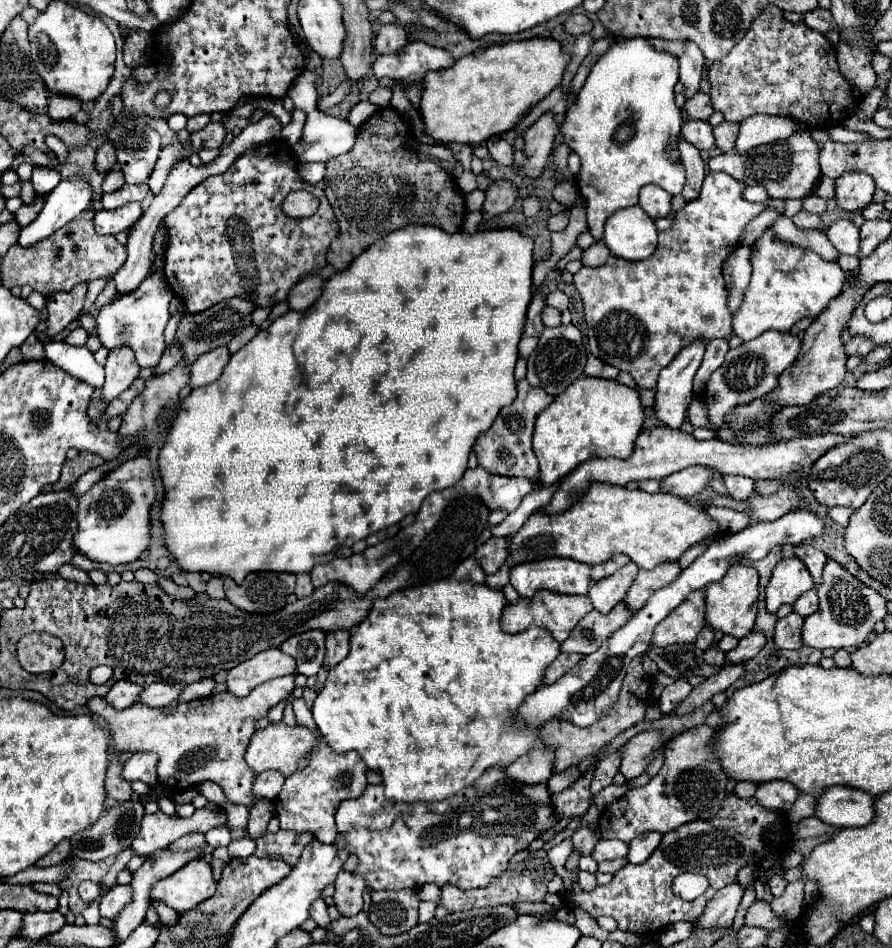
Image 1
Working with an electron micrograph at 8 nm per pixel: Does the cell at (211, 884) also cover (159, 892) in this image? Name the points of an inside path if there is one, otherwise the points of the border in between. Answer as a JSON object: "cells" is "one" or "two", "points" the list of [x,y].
{"cells":"one","points":[[165,883]]}

